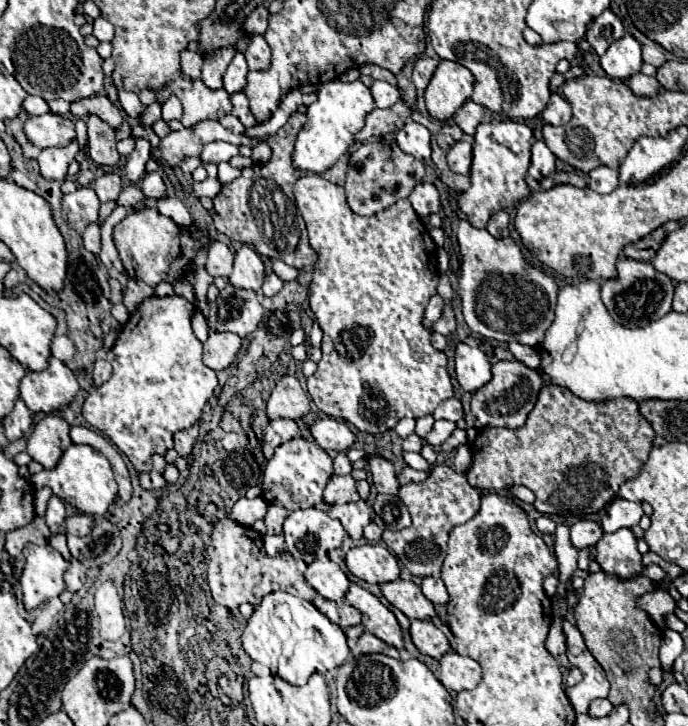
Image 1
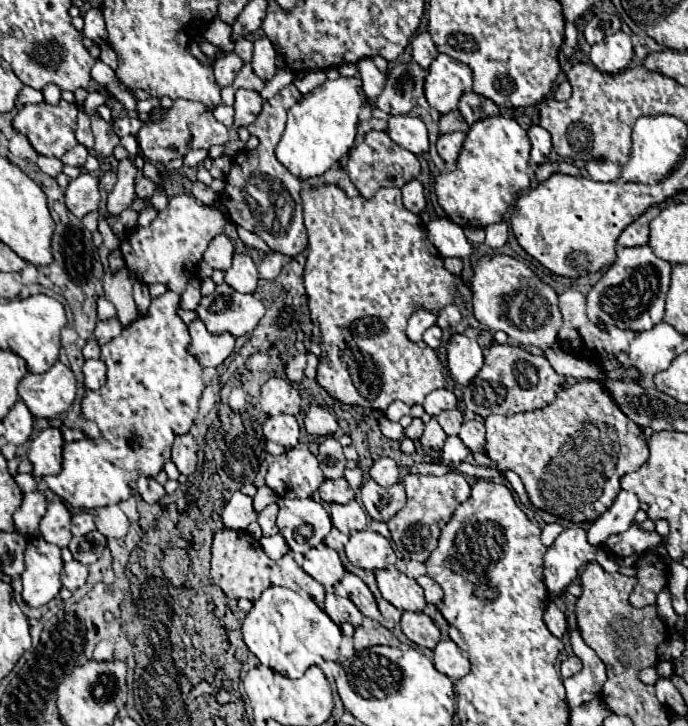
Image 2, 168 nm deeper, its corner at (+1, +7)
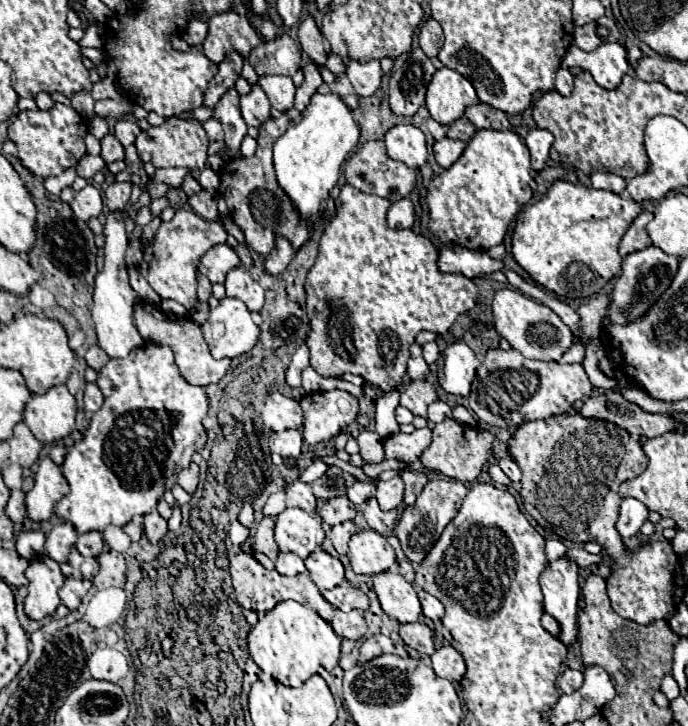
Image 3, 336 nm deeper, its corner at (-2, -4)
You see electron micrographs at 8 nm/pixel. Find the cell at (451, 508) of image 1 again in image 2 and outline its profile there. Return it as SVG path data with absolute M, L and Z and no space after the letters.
M448 473L442 477L432 475L406 475L402 479L402 485L406 485L408 503L406 507L396 513L388 521L388 529L392 533L392 541L396 543L396 549L406 561L420 561L426 563L430 553L438 545L438 537L442 527L452 519L456 507L464 503L470 497L470 483L464 479L462 473Z

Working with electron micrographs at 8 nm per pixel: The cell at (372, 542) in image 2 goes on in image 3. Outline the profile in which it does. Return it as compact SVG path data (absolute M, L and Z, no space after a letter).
M367 528L351 536L349 560L357 574L379 574L395 566L395 552L385 536Z

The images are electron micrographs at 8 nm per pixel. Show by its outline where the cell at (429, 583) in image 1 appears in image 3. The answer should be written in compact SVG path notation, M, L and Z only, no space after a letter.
M417 586L417 594L419 594L419 602L421 602L421 610L423 610L423 614L425 614L425 618L429 618L429 620L441 620L443 618L443 614L445 614L445 608L443 608L443 604L435 598L435 596L431 596L431 594L427 594L423 588L419 588Z

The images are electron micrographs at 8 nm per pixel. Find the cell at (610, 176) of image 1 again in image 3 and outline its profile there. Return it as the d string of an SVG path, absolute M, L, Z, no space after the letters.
M593 172L591 174L591 182L593 182L593 188L599 188L599 190L611 190L615 194L623 194L627 182L613 174L613 172Z

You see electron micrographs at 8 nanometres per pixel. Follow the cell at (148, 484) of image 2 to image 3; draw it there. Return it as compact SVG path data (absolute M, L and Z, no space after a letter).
M149 512L149 514L145 514L143 532L151 544L159 544L159 540L167 534L167 520L163 520L157 512Z

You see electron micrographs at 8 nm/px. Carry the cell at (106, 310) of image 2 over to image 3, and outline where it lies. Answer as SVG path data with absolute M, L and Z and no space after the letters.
M113 212L105 224L105 268L95 276L93 284L93 322L99 338L99 346L109 354L109 358L123 358L133 348L143 346L143 338L139 336L135 322L133 322L133 308L139 300L137 292L131 288L125 272L125 250L127 250L127 234L125 222L119 220Z

